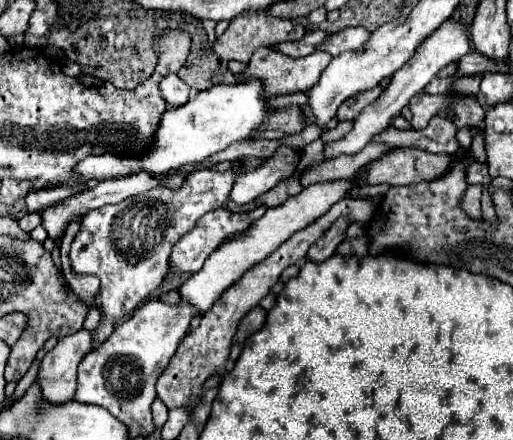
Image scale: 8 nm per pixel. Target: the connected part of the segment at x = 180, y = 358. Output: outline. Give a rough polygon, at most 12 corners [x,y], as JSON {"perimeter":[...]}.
{"perimeter":[[342,199],[228,287],[158,379],[168,409],[192,407],[224,375],[240,319],[340,217],[376,205]]}

